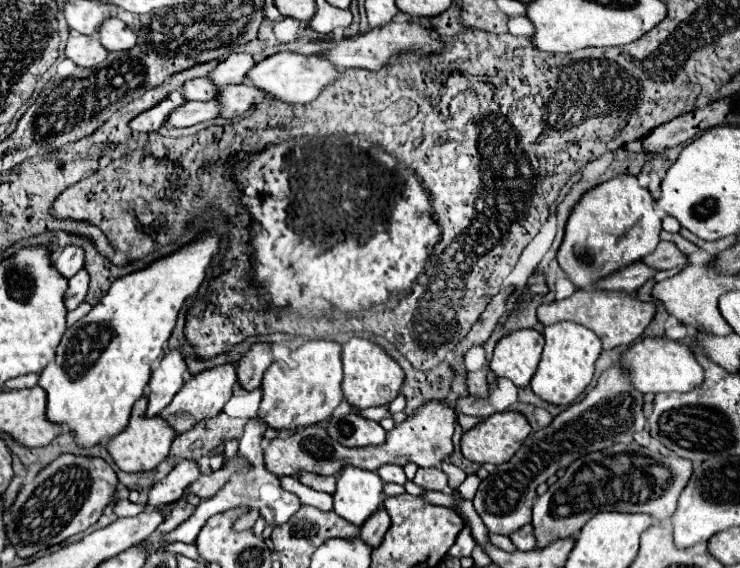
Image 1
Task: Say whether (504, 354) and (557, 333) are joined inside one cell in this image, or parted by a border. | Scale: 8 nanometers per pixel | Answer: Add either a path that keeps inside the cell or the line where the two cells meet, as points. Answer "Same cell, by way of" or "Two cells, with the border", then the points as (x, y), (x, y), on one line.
Two cells, with the border (529, 387), (532, 376), (534, 376), (536, 370), (538, 369), (538, 364), (540, 363), (541, 355), (544, 349), (545, 338), (543, 334)

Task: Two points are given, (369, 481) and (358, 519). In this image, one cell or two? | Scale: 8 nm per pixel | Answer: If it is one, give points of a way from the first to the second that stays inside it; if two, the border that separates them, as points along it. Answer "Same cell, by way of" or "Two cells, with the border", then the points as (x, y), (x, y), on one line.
Same cell, by way of (369, 499)

